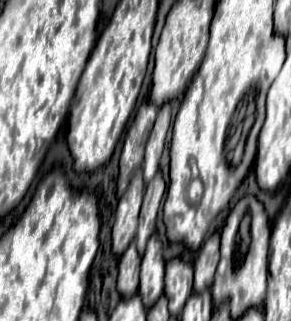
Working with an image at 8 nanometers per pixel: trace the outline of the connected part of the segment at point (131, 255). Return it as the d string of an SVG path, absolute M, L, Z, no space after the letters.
M135 243L125 249L125 253L119 257L119 277L117 277L117 291L129 299L129 295L137 293L137 283L139 283L139 263L141 257L137 253Z

